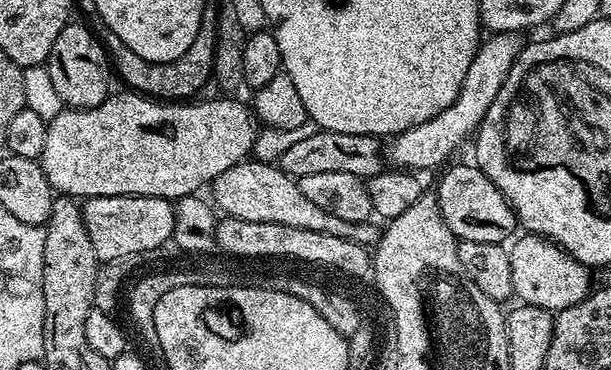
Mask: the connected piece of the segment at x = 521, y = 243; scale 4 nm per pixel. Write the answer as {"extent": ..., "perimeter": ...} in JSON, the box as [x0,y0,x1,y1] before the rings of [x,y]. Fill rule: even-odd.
{"extent":[509,234,593,314],"perimeter":[[[530,234],[521,236],[509,248],[511,254],[509,266],[513,270],[514,295],[520,296],[518,299],[522,303],[544,308],[552,314],[580,304],[593,288],[592,273],[587,265],[577,262],[577,258],[573,258],[552,240]]]}

